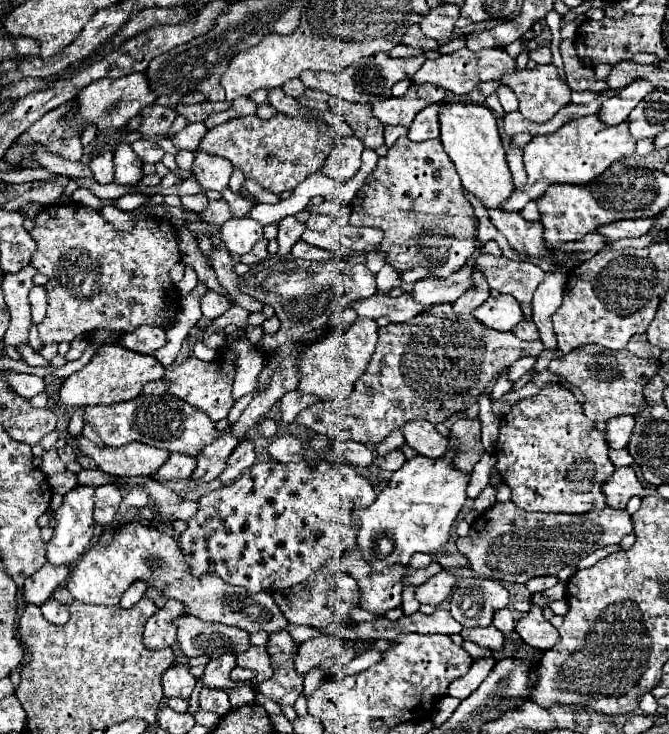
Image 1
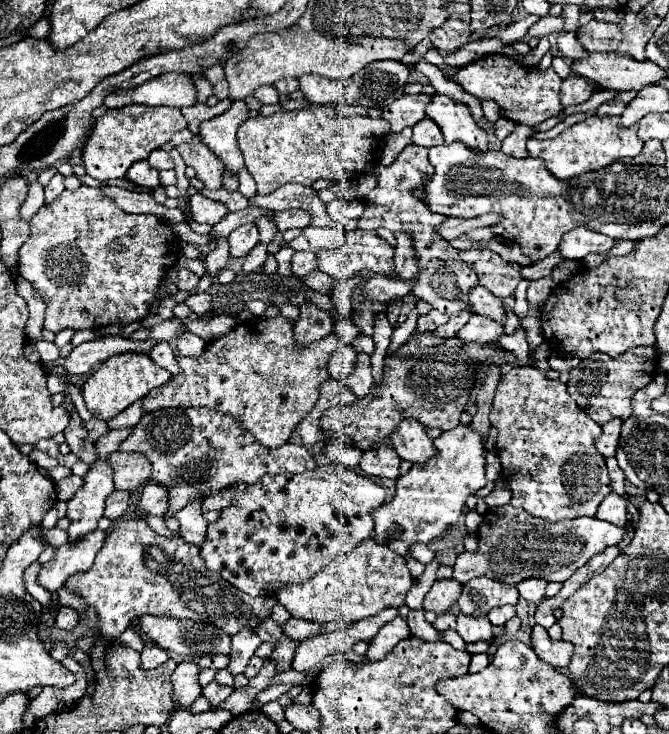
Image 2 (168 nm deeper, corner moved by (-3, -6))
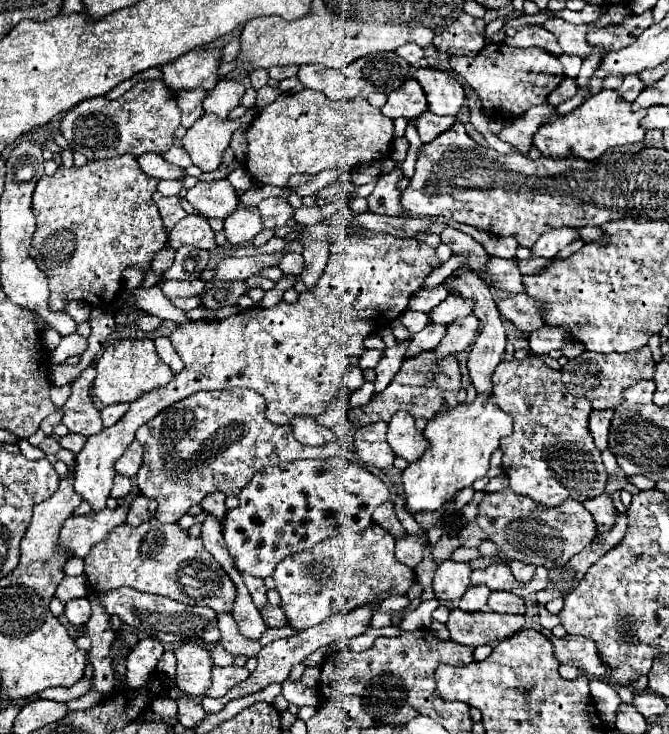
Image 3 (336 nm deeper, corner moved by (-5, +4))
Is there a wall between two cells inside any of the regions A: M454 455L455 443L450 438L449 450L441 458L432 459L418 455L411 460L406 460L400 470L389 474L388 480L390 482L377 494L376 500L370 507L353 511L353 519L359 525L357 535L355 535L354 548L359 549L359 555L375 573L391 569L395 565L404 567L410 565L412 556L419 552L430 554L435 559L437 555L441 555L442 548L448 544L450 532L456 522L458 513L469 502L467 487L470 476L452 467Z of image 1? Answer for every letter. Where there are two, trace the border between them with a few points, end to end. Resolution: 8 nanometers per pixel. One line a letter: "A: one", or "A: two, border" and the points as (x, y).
A: one

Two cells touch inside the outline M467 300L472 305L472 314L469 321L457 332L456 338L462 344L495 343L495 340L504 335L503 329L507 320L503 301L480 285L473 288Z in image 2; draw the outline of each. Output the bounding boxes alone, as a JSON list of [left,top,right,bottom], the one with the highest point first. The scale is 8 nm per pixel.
[[468,285,507,324],[457,313,504,344]]

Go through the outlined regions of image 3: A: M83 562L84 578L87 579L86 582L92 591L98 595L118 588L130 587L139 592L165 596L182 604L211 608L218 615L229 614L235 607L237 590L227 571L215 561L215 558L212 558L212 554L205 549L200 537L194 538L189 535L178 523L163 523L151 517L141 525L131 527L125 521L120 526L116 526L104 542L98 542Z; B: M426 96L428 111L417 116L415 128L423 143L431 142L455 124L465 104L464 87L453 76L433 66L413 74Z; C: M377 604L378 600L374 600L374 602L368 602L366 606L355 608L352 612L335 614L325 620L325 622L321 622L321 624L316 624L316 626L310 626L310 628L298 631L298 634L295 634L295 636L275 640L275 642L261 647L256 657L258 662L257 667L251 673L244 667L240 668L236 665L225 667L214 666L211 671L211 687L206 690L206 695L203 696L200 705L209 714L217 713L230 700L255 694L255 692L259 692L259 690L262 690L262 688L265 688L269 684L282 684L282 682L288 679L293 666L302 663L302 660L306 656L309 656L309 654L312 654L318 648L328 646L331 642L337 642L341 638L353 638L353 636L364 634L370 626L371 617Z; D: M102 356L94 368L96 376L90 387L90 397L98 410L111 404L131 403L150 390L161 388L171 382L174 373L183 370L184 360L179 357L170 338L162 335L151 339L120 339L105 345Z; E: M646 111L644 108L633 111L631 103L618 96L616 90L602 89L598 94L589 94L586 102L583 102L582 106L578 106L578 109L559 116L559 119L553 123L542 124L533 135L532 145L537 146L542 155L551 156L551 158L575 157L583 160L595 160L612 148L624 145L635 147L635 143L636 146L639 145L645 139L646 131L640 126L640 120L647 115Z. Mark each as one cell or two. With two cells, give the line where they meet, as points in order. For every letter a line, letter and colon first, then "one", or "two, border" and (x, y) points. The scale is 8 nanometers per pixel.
A: one
B: two, border (428, 111), (439, 115), (451, 115), (456, 118)
C: two, border (250, 673), (245, 679), (235, 684), (220, 697), (206, 695)
D: two, border (154, 341), (156, 354), (173, 373)
E: one

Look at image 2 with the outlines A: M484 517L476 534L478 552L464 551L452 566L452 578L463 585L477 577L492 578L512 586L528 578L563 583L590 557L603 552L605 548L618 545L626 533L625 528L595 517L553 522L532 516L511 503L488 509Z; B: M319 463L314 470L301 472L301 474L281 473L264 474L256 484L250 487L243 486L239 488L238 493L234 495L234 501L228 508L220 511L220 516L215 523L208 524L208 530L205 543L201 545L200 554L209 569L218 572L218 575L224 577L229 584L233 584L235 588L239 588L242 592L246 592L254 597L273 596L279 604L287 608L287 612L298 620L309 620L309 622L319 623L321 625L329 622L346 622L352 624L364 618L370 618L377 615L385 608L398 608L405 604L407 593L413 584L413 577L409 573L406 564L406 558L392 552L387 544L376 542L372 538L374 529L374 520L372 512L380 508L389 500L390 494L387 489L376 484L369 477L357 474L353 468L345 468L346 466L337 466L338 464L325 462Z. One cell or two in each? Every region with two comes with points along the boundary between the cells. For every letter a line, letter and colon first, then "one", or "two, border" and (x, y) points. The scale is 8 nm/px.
A: one
B: two, border (371, 537), (365, 537), (355, 547), (338, 553), (306, 579), (285, 583), (273, 596)

